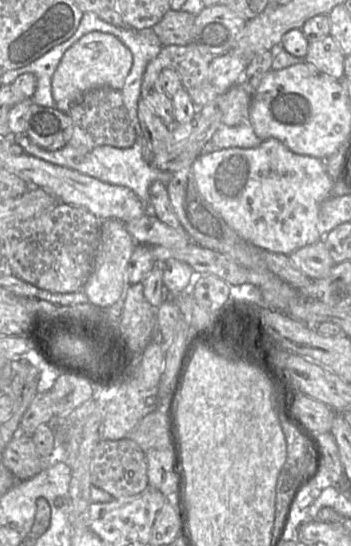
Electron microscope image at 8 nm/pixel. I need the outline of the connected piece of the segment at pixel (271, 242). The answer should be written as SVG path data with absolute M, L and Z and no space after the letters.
M269 138L254 148L226 148L201 154L191 170L201 196L247 242L269 252L289 255L320 240L320 207L332 195L334 186L326 160L297 154L279 140Z

